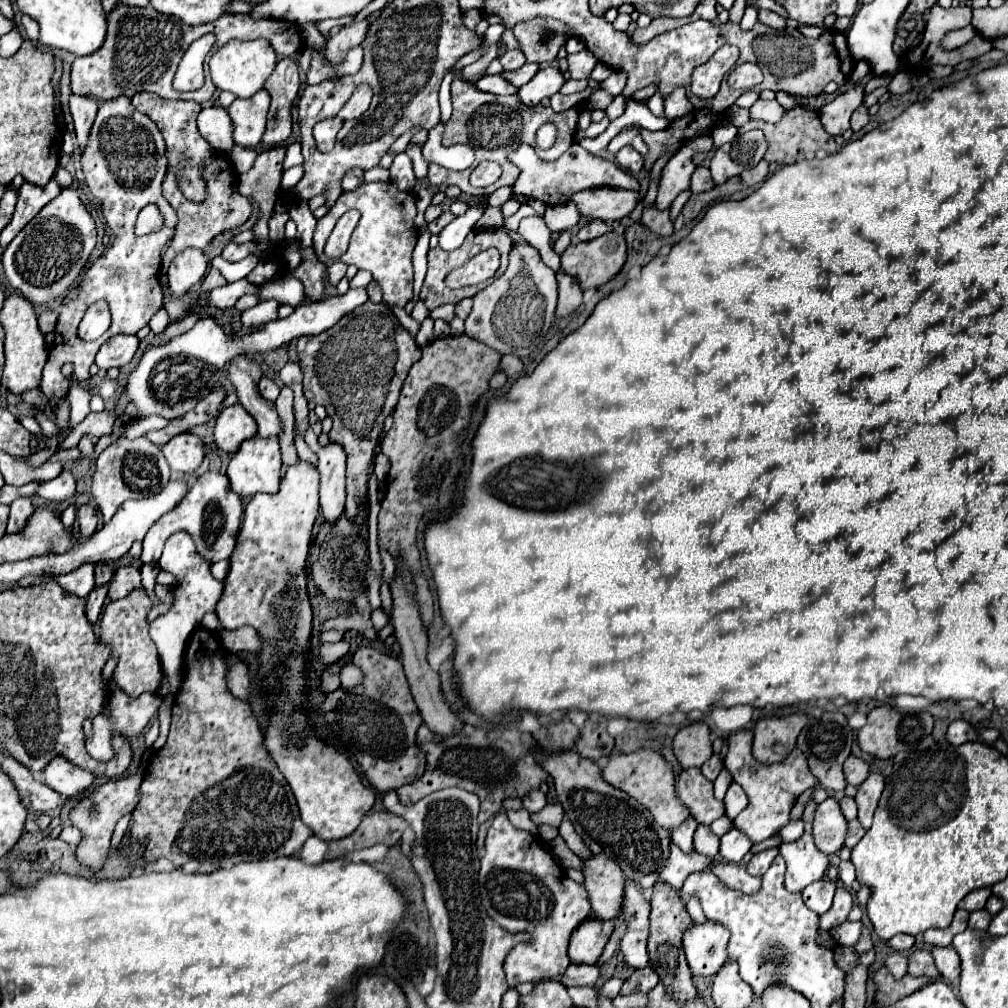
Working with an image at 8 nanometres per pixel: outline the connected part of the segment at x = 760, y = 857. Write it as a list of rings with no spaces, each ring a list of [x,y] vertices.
[[[772,847],[772,849],[766,849],[766,851],[758,853],[758,855],[754,855],[750,859],[748,867],[746,867],[748,873],[750,875],[764,875],[764,871],[772,865],[772,861],[776,859],[776,855],[778,855],[778,847]]]

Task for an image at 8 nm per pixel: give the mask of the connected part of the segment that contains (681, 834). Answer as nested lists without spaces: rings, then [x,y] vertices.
[[[688,819],[682,827],[678,827],[678,829],[674,829],[674,831],[670,833],[672,843],[676,843],[684,853],[694,853],[694,843],[692,843],[692,839],[694,839],[696,827],[698,827],[696,819]]]

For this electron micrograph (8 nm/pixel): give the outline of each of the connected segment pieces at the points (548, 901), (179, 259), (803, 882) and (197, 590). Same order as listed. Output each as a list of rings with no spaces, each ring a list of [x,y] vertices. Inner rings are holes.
[[[504,809],[488,829],[486,853],[480,863],[480,899],[488,915],[510,933],[530,933],[530,941],[518,943],[504,961],[508,985],[516,987],[524,981],[540,983],[560,979],[570,965],[566,955],[568,939],[572,931],[592,915],[588,891],[558,867],[538,837],[516,829]]]
[[[184,249],[180,255],[176,255],[166,273],[169,279],[169,294],[164,296],[163,302],[168,298],[176,299],[184,295],[190,287],[200,283],[206,267],[208,259],[200,249]]]
[[[804,833],[794,843],[780,845],[782,857],[786,861],[786,889],[802,891],[814,881],[820,881],[828,869],[828,857],[816,849],[816,843],[810,833]]]
[[[176,531],[164,545],[162,557],[158,561],[158,567],[174,573],[178,577],[178,583],[174,585],[176,591],[176,601],[170,607],[170,611],[166,615],[156,617],[150,623],[150,637],[154,639],[160,659],[162,659],[162,667],[164,673],[168,677],[168,693],[166,697],[174,695],[178,691],[180,685],[180,669],[182,669],[182,657],[186,651],[186,641],[190,637],[190,633],[196,629],[196,625],[202,621],[202,617],[206,613],[214,613],[216,611],[216,603],[220,601],[220,593],[222,593],[222,581],[216,581],[210,573],[210,563],[206,559],[200,559],[200,553],[196,551],[192,537],[186,531]]]

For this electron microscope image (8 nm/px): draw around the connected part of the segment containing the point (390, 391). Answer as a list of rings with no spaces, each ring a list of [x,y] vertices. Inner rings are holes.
[[[368,300],[362,307],[366,319],[356,319],[356,329],[332,337],[300,337],[296,345],[298,363],[304,373],[304,397],[326,407],[326,413],[334,421],[330,441],[344,445],[348,453],[346,513],[360,527],[364,527],[362,503],[368,493],[366,485],[376,439],[382,431],[384,417],[398,401],[408,369],[420,359],[414,337],[400,327],[400,321],[384,303],[374,305]]]

